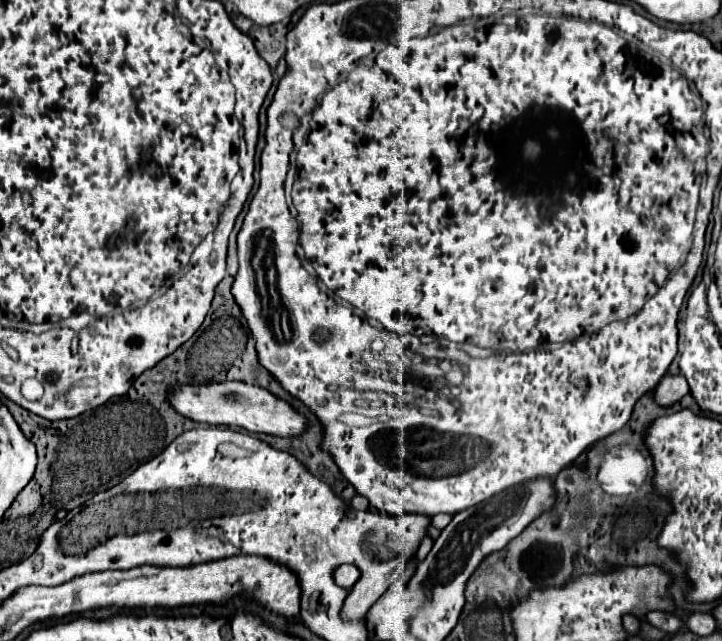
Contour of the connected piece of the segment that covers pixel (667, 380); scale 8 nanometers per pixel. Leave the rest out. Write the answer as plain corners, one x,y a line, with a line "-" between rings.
677,374
677,376
663,376
663,380
659,382
659,390
655,392
655,400
663,406
671,406
673,402
681,400
681,396
685,396
689,392
689,386
687,386
687,380
685,376

